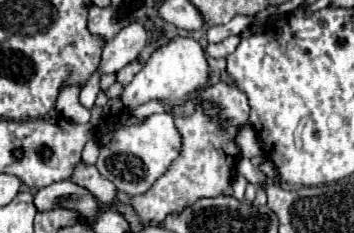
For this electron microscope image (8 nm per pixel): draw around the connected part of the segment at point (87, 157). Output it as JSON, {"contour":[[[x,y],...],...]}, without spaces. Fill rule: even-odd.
{"contour":[[[90,140],[90,142],[86,142],[86,148],[82,152],[82,162],[84,164],[94,164],[96,158],[98,158],[98,142]]]}

